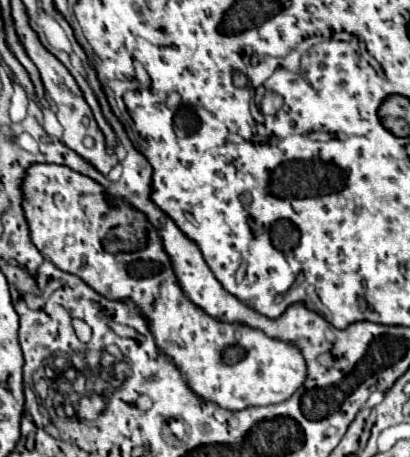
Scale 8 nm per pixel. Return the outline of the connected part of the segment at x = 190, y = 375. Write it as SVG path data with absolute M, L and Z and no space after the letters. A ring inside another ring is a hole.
M34 164L28 168L28 174L22 182L24 192L24 212L30 226L30 236L34 246L40 250L40 254L50 260L56 268L66 270L70 274L80 276L86 284L90 284L98 294L110 298L110 300L130 300L134 302L142 314L150 320L152 334L156 338L156 344L164 354L168 354L188 380L188 386L206 402L216 402L222 408L228 410L242 410L248 406L268 406L288 400L306 380L306 360L302 356L302 350L296 344L290 344L286 340L270 338L262 330L252 328L248 324L230 324L220 322L196 304L188 300L188 296L182 292L182 286L178 284L178 278L172 270L172 260L162 252L162 238L158 236L158 230L152 230L146 216L138 212L136 208L130 208L128 204L116 204L112 206L106 198L106 190L94 182L92 178L74 172L68 166L58 164ZM118 224L140 224L150 230L150 242L140 252L118 252L110 254L102 248L102 240L106 232Z

